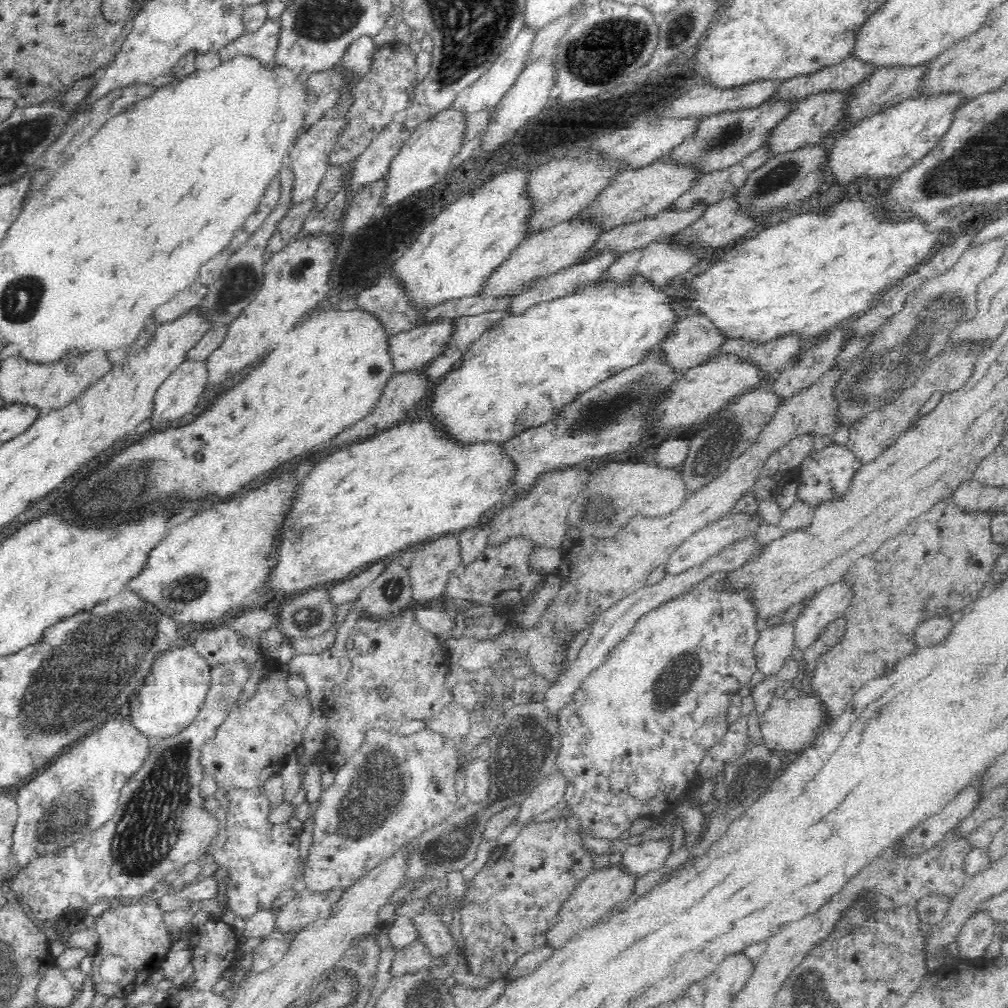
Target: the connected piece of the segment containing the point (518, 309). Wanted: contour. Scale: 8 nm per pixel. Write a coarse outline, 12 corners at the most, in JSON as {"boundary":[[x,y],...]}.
{"boundary":[[604,248],[555,274],[532,278],[513,314],[598,280],[624,254]]}

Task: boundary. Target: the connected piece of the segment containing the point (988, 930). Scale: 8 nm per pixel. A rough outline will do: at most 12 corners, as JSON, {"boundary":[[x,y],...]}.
{"boundary":[[987,910],[971,915],[958,935],[959,956],[983,956],[995,927]]}

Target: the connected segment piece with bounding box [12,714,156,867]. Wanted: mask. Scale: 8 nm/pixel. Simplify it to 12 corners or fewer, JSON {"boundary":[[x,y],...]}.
{"boundary":[[116,716],[16,790],[14,867],[46,854],[40,820],[60,794],[100,784],[68,840],[116,812],[156,740]]}

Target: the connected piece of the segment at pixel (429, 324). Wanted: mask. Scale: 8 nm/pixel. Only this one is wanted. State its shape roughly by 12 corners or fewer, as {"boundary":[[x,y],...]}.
{"boundary":[[434,316],[390,337],[396,370],[445,355],[457,318]]}

